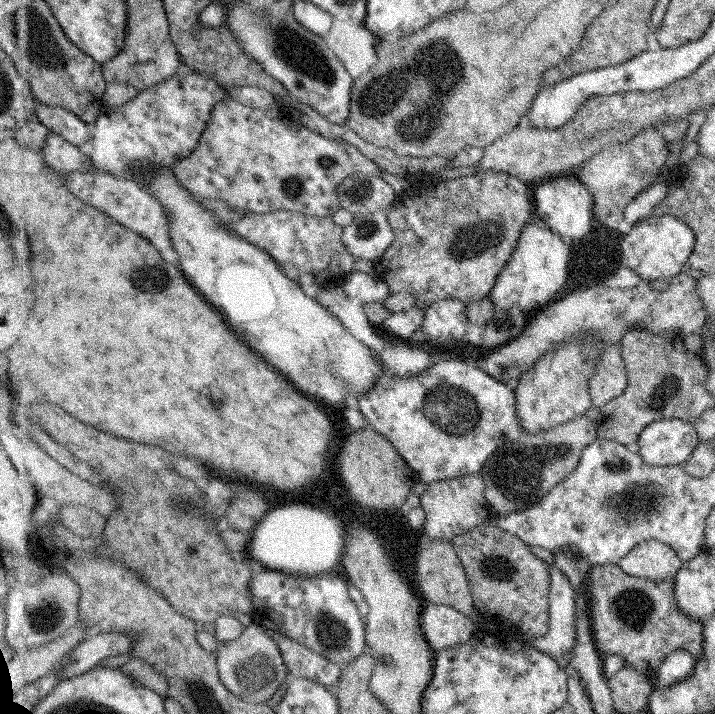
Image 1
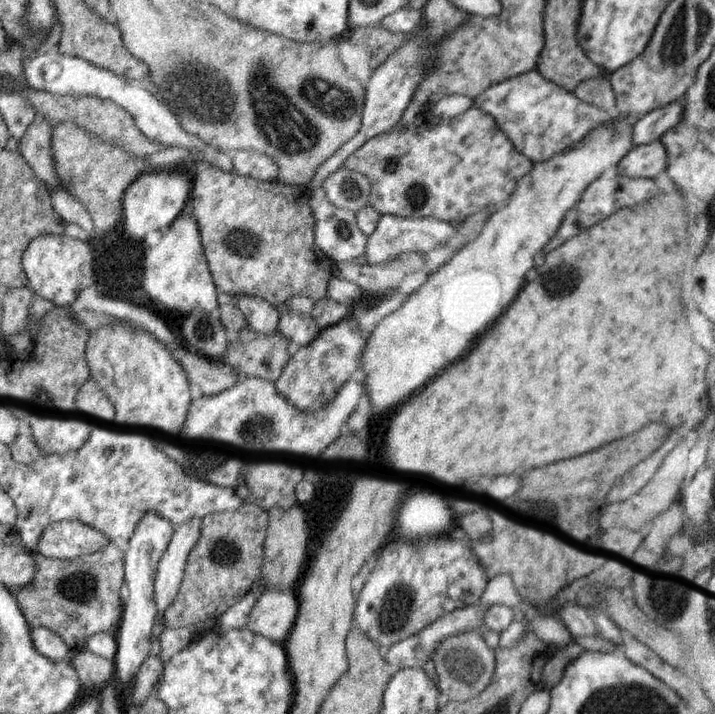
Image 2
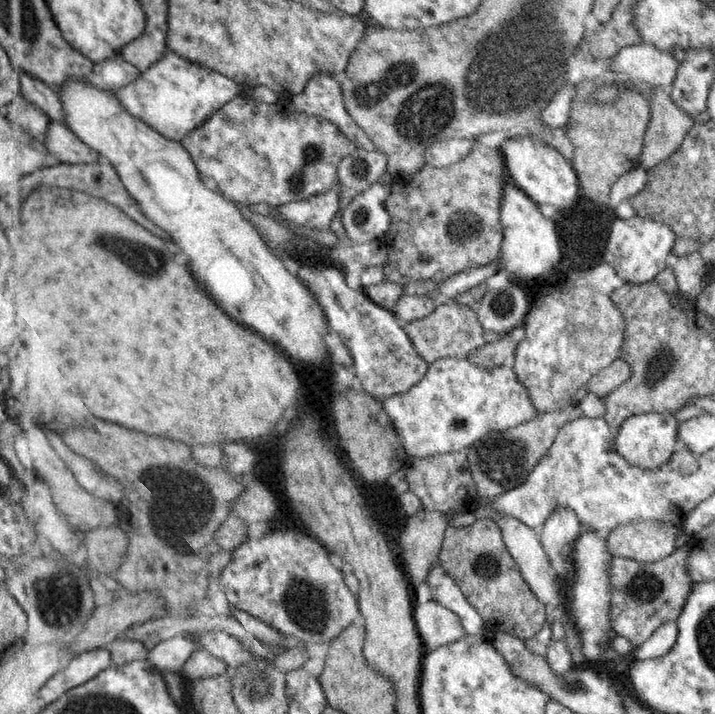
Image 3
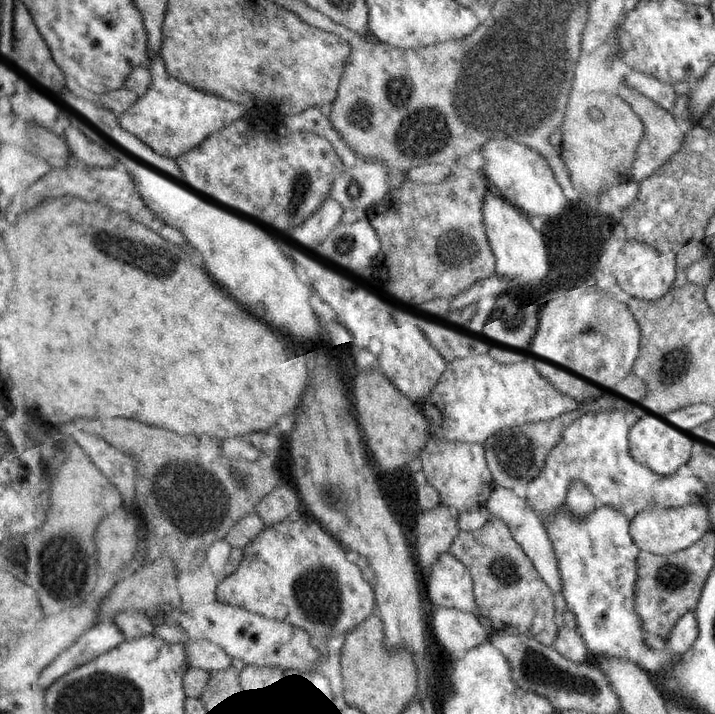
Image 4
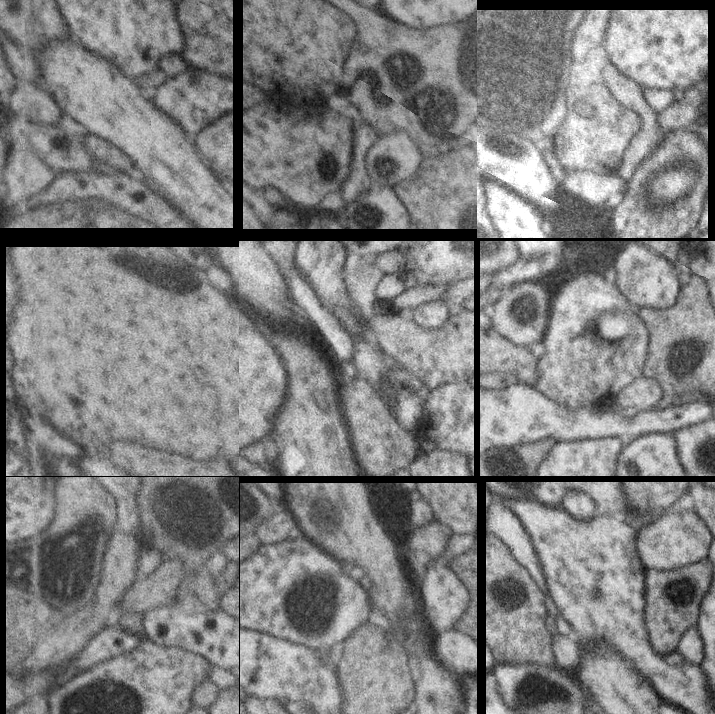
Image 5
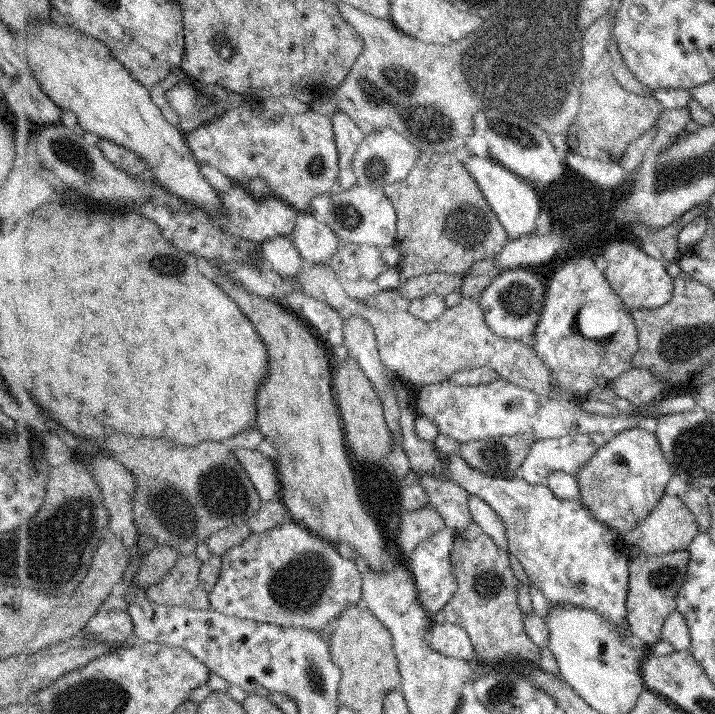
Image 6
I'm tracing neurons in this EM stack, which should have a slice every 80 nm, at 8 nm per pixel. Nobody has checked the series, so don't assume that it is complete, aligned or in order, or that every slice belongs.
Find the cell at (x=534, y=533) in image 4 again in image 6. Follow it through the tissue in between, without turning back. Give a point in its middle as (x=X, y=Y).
(x=482, y=512)

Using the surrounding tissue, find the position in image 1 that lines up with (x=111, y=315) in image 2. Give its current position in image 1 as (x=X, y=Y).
(x=599, y=300)

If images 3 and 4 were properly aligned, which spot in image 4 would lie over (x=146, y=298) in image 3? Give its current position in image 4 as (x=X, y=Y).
(x=151, y=301)

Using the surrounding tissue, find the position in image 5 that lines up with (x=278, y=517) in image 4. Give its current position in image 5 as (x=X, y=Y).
(x=274, y=538)

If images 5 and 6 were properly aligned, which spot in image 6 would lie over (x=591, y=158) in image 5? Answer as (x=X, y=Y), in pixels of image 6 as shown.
(x=606, y=152)

